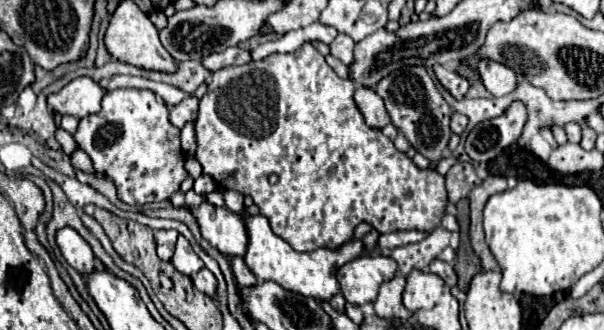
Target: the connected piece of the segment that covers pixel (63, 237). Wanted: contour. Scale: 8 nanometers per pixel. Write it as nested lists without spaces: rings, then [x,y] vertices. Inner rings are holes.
[[[72,227],[58,229],[56,231],[56,243],[62,251],[62,257],[80,275],[86,275],[88,271],[94,271],[94,253],[92,253],[90,245]]]

